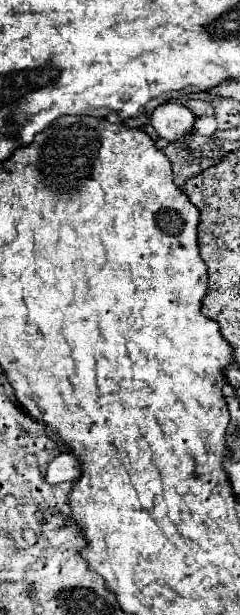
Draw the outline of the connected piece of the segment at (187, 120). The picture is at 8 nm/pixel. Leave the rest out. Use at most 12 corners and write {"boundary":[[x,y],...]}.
{"boundary":[[165,102],[151,126],[169,142],[191,134],[193,112]]}

